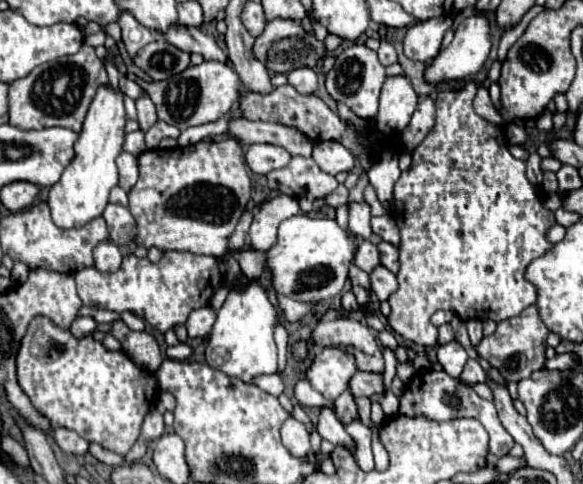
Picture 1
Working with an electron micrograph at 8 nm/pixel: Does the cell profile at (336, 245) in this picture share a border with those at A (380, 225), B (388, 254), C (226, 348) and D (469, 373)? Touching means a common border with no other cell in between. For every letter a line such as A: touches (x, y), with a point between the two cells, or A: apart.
A: apart
B: apart
C: touches (277, 308)
D: apart

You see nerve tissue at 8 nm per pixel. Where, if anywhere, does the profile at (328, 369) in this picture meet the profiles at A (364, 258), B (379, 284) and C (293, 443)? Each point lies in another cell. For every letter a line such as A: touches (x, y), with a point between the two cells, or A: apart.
A: apart
B: apart
C: apart

